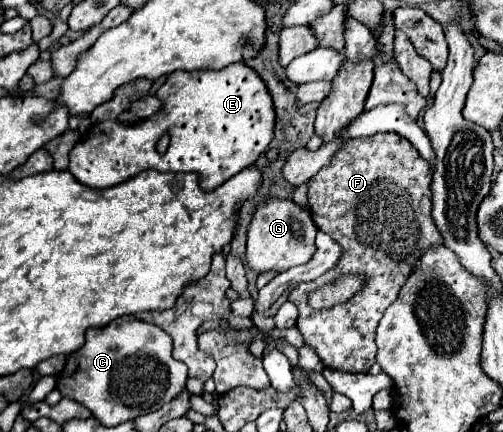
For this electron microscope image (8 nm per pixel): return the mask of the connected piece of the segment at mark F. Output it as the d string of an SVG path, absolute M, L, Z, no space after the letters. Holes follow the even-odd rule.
M393 132L375 134L371 138L355 138L347 140L341 150L337 150L327 166L323 166L311 180L309 180L309 202L311 202L311 216L319 230L327 232L337 244L343 248L343 256L339 264L317 280L297 284L289 292L289 300L299 308L297 328L301 330L305 344L317 350L319 358L327 368L343 370L343 372L369 372L375 364L375 328L383 316L383 312L393 304L401 286L415 270L415 262L419 256L435 244L443 244L439 230L431 218L431 166L419 158L415 146ZM361 272L367 276L367 288L353 296L347 304L333 306L329 310L313 310L307 304L307 292L323 286L331 278L339 278L341 274Z

